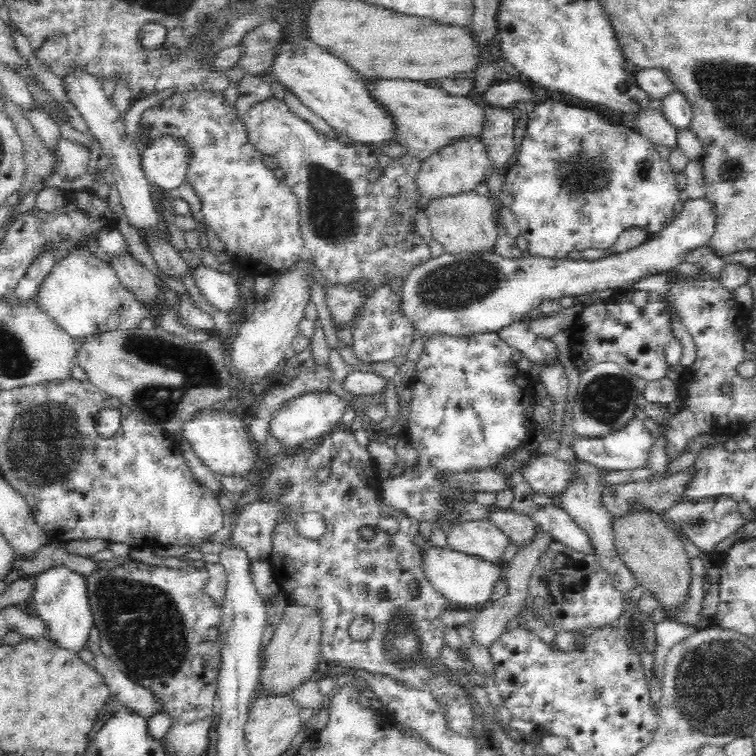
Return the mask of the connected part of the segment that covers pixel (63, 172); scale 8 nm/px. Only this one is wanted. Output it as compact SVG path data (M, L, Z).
M62 137L54 152L54 158L57 173L69 181L75 181L87 172L90 153L86 146Z

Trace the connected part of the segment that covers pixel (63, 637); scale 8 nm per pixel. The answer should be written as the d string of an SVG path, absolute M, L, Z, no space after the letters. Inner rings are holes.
M52 564L34 576L33 603L37 615L48 625L52 641L69 652L79 652L89 640L93 616L89 603L86 576L63 564Z

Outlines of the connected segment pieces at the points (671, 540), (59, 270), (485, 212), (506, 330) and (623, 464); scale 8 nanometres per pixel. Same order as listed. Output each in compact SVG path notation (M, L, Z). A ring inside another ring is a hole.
M634 512L614 520L614 544L620 558L635 576L636 583L652 592L658 605L664 608L666 619L679 622L681 608L689 599L691 583L691 558L688 557L682 540L658 514Z
M91 250L70 251L58 261L37 292L37 305L45 315L54 319L80 345L89 336L115 330L131 330L150 311L139 305L132 291L122 286L115 270L96 258Z
M476 191L465 192L458 196L430 201L423 205L423 209L429 218L432 237L438 244L442 244L445 253L450 255L495 253L494 244L498 238L498 228L494 222L496 206L489 195L481 195Z
M520 321L509 324L498 331L500 338L509 344L515 353L520 352L526 360L538 364L539 368L550 363L560 362L558 348L551 339L544 339L526 329L526 323Z
M634 417L626 424L626 428L608 434L604 438L598 438L598 440L575 435L573 448L577 461L586 462L596 467L600 472L609 472L646 467L650 460L650 449L653 444L652 433L644 427L642 420Z

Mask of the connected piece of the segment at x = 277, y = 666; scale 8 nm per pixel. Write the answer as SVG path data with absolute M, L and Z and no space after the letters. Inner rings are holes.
M294 604L285 608L283 618L273 632L270 643L262 652L261 672L252 692L251 702L268 695L290 695L298 685L315 674L321 657L320 630L322 627L318 610Z

